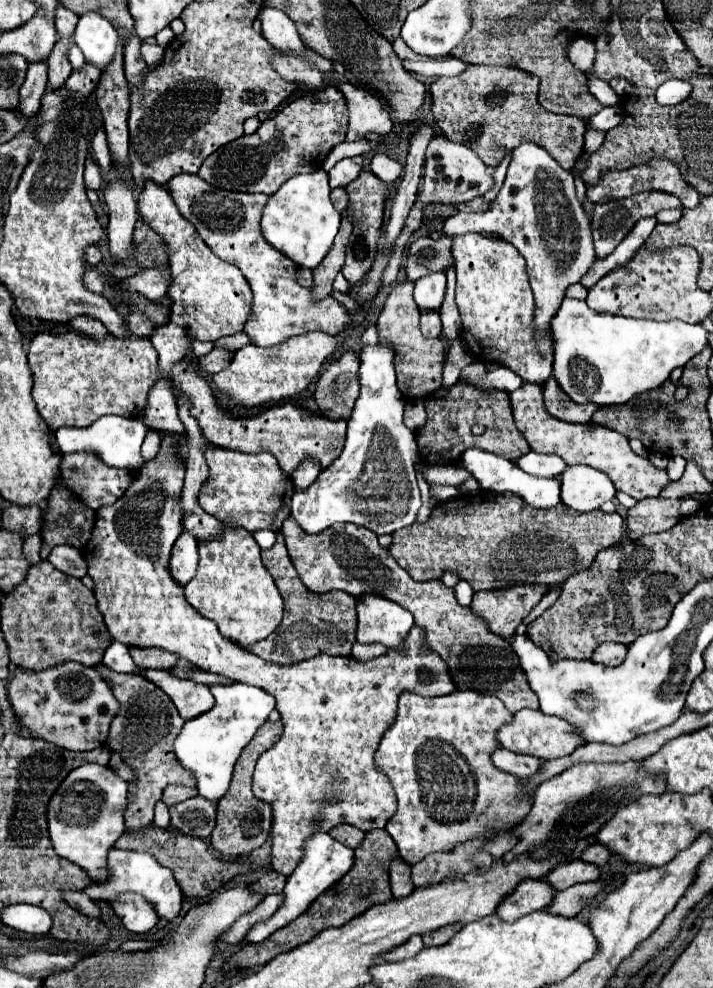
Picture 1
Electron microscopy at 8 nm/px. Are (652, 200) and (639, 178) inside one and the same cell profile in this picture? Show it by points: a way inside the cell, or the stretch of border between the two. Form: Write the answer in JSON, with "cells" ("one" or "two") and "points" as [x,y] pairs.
{"cells":"two","points":[[608,201],[619,201],[646,191],[659,191],[675,195],[680,199],[683,208]]}

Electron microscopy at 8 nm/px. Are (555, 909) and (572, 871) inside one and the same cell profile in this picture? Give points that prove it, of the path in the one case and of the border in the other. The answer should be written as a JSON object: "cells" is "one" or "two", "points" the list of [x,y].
{"cells":"two","points":[[557,892],[564,891],[564,889],[568,889],[568,887],[573,887],[574,885],[580,883],[587,883],[590,881],[599,880]]}

